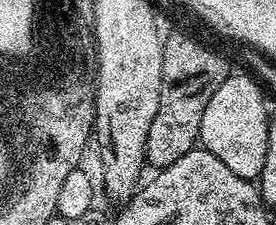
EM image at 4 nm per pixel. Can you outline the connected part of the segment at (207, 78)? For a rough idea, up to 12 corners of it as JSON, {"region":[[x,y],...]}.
{"region":[[175,32],[163,43],[160,108],[146,165],[181,160],[229,76],[215,50]]}

